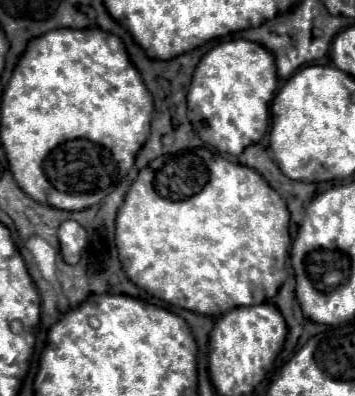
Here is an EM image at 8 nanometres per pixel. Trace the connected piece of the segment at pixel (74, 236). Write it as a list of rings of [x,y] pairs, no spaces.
[[[66,220],[66,222],[62,222],[62,226],[58,230],[58,238],[60,238],[60,252],[62,252],[64,260],[68,264],[76,264],[88,242],[86,230],[76,220]]]

